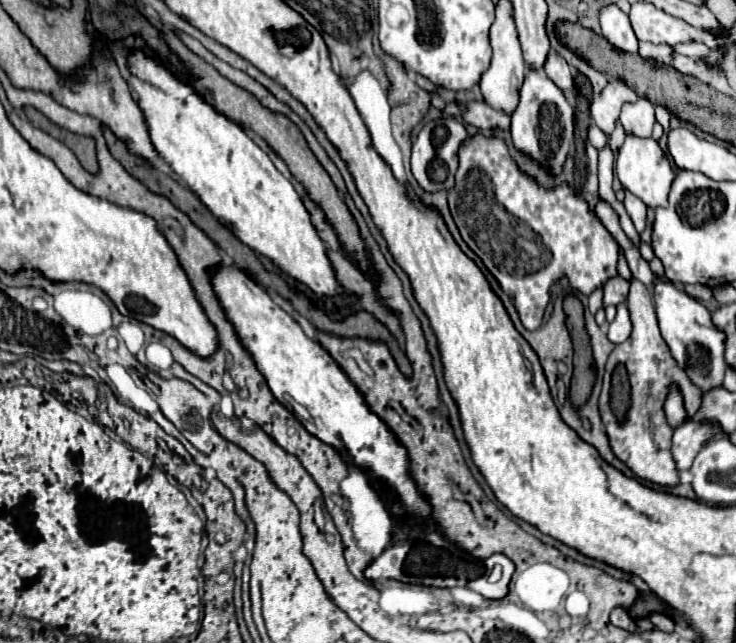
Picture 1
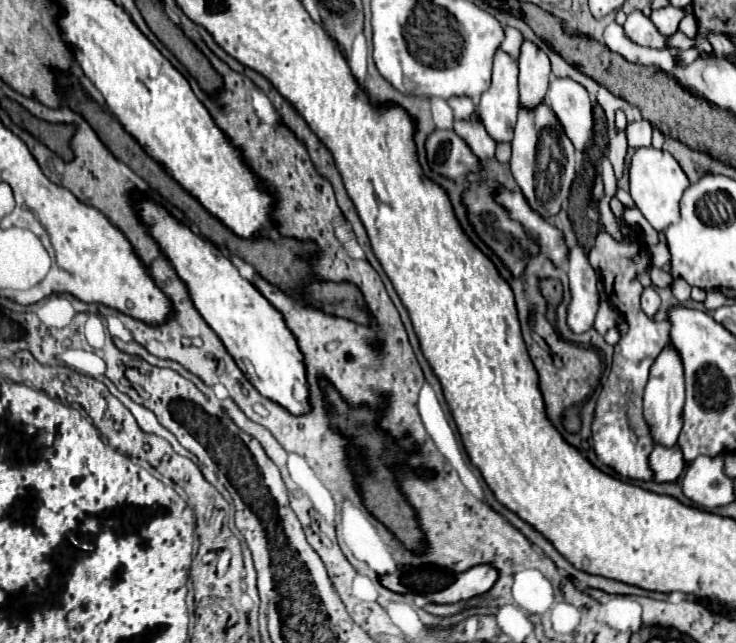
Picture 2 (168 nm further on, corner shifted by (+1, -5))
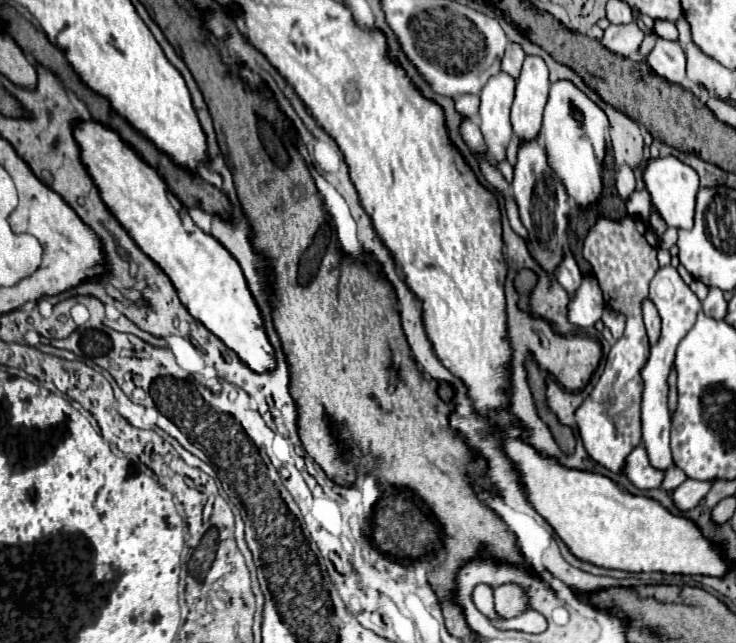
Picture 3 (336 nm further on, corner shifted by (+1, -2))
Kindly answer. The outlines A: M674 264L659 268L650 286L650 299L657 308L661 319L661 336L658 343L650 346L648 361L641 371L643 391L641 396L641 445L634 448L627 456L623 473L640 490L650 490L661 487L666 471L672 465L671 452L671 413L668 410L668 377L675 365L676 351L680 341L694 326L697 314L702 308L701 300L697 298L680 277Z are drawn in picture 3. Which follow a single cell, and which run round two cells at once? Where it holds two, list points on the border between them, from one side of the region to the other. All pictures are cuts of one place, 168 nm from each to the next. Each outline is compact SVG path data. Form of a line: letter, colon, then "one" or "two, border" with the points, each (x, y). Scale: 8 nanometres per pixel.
A: two, border (642, 443), (649, 462), (659, 469), (666, 469)

